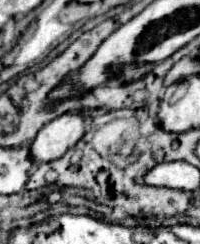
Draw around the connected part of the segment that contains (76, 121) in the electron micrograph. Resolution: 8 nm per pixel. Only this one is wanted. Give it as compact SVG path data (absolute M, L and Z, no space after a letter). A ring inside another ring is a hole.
M79 111L65 113L45 125L29 145L29 159L33 165L49 163L63 157L81 137L85 129L85 115Z

